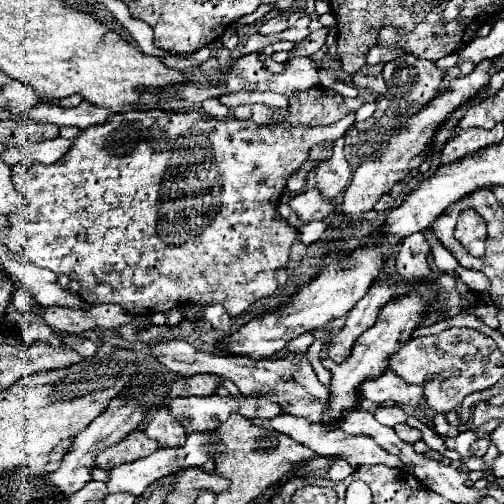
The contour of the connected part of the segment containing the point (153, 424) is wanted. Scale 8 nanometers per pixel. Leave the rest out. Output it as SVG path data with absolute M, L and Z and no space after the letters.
M164 405L154 407L148 413L150 413L150 421L144 433L150 439L156 439L160 447L182 447L184 445L186 431L180 427L176 419L172 419L172 413L164 409Z

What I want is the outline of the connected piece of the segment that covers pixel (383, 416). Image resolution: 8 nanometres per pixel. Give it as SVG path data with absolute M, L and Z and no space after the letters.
M378 407L374 411L374 417L383 425L396 425L406 421L406 411L400 407Z

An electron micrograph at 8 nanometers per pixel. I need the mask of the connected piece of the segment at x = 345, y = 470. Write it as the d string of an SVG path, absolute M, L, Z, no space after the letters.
M334 459L332 465L330 465L330 469L324 473L324 477L332 479L332 481L340 481L340 479L348 477L352 471L354 471L354 467L352 467L348 461L344 461L344 459Z

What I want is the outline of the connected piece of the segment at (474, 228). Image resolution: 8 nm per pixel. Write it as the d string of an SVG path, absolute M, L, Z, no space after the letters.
M474 209L460 211L458 225L454 229L454 237L462 243L462 247L476 257L484 255L486 249L486 225L484 219Z

